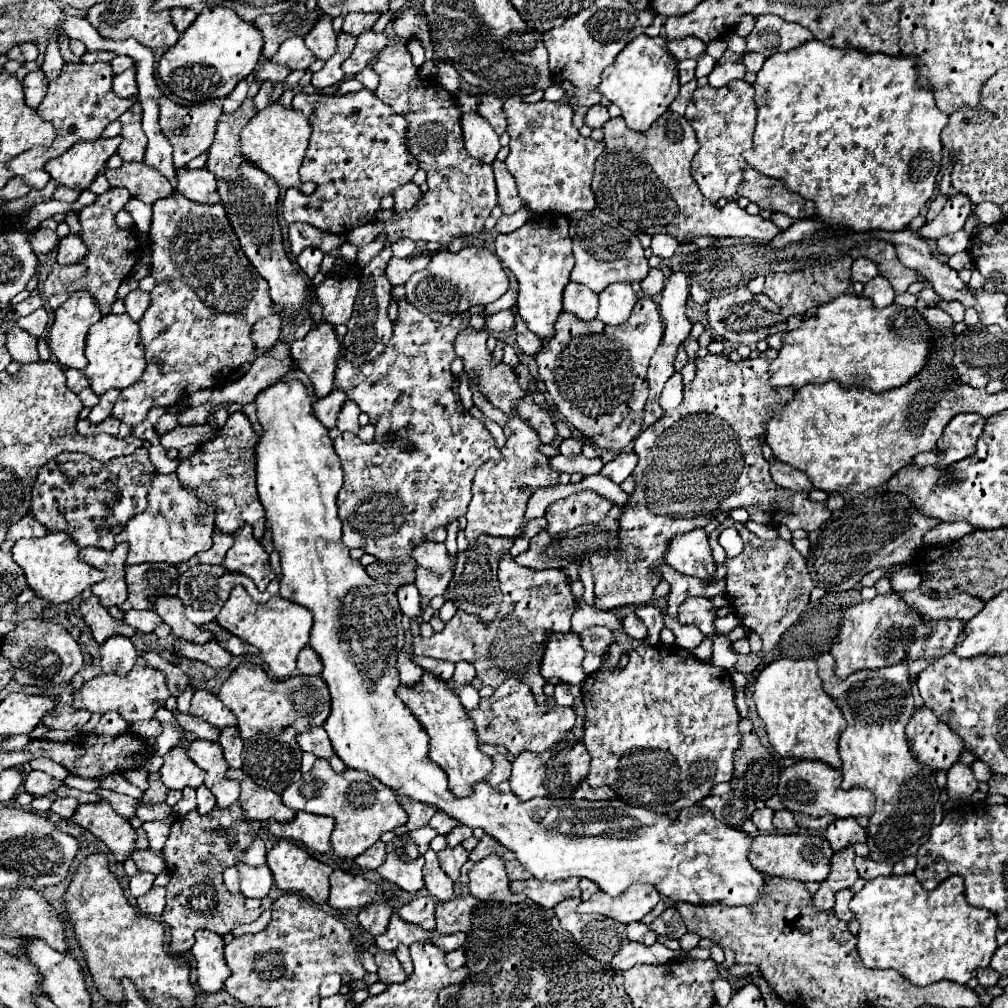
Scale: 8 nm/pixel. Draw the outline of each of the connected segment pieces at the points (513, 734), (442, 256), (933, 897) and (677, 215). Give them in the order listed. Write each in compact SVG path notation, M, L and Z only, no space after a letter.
M508 679L506 683L502 683L492 697L480 699L478 709L468 711L468 715L476 725L480 743L502 745L512 755L520 755L522 751L542 753L560 741L568 741L568 731L572 731L576 719L572 707L554 707L542 713L530 689L518 679Z
M466 247L458 253L450 253L442 249L430 261L430 265L414 273L406 287L406 299L430 319L438 323L450 323L458 313L468 311L472 305L488 305L502 297L508 289L508 275L500 263L500 259L482 247Z
M912 873L876 877L852 897L850 909L860 921L858 953L862 963L870 969L894 969L914 985L930 985L940 979L968 983L976 969L990 965L998 947L996 915L964 901L958 875L950 875L932 891L924 891Z
M666 111L646 133L628 129L624 119L616 117L604 125L604 143L606 149L598 157L592 191L596 195L596 205L608 211L622 227L652 235L654 223L654 231L668 231L678 241L713 236L750 237L766 243L780 233L770 219L748 215L736 201L728 201L728 205L718 209L698 191L690 175L690 161L698 151L698 143L686 117Z

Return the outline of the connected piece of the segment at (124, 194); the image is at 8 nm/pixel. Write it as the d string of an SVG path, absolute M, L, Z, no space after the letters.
M112 187L104 195L98 195L92 205L86 205L78 213L78 221L82 225L80 239L88 247L88 257L84 257L84 261L80 261L78 265L54 265L52 267L52 271L48 273L48 277L44 281L44 295L52 309L58 309L60 303L64 303L64 299L72 291L84 289L84 291L92 293L92 297L98 301L102 315L110 313L110 307L116 301L116 291L118 291L120 283L132 271L134 255L138 253L136 235L132 231L118 229L118 225L114 221L114 215L124 207L124 203L128 199L130 199L130 193L126 189Z

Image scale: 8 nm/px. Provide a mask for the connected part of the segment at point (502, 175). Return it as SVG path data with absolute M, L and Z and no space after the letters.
M498 159L492 161L492 169L494 169L494 177L496 177L496 187L498 187L498 205L500 205L502 213L510 215L522 207L522 201L516 191L516 183L514 183L512 175L506 171L506 165L502 161L498 161Z

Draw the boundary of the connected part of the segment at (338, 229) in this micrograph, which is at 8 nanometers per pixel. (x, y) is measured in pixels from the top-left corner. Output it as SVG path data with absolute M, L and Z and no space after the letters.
M368 89L330 97L296 93L292 107L314 127L300 167L300 181L314 183L316 189L310 195L298 187L288 189L284 219L288 223L308 223L336 235L348 235L360 225L374 223L380 201L392 195L396 187L412 181L418 169L406 143L408 121Z

